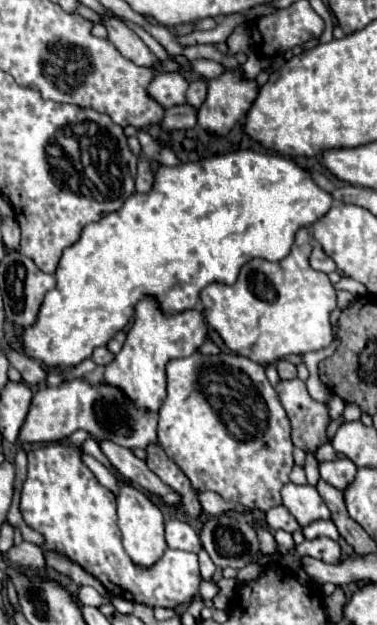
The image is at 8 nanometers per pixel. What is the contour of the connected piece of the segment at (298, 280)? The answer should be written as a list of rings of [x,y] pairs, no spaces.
[[[302,227],[296,235],[296,241],[292,245],[292,251],[282,261],[266,261],[266,259],[250,259],[238,275],[238,281],[234,285],[218,285],[212,283],[204,287],[200,293],[202,313],[206,317],[206,323],[216,329],[216,333],[222,337],[226,347],[238,355],[244,355],[252,359],[258,365],[272,365],[280,361],[286,355],[298,353],[304,355],[308,351],[324,349],[332,343],[332,327],[330,327],[330,313],[338,307],[336,305],[336,291],[328,279],[326,273],[314,271],[310,267],[310,253],[312,253],[312,233]]]

